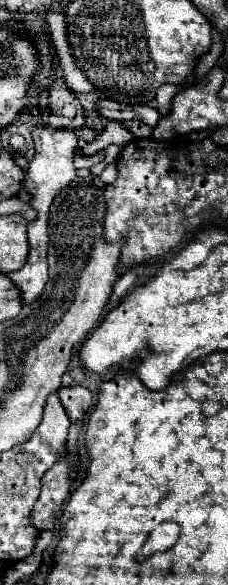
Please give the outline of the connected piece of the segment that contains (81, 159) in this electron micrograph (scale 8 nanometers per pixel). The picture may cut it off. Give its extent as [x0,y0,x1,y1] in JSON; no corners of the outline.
[74,147,104,169]

